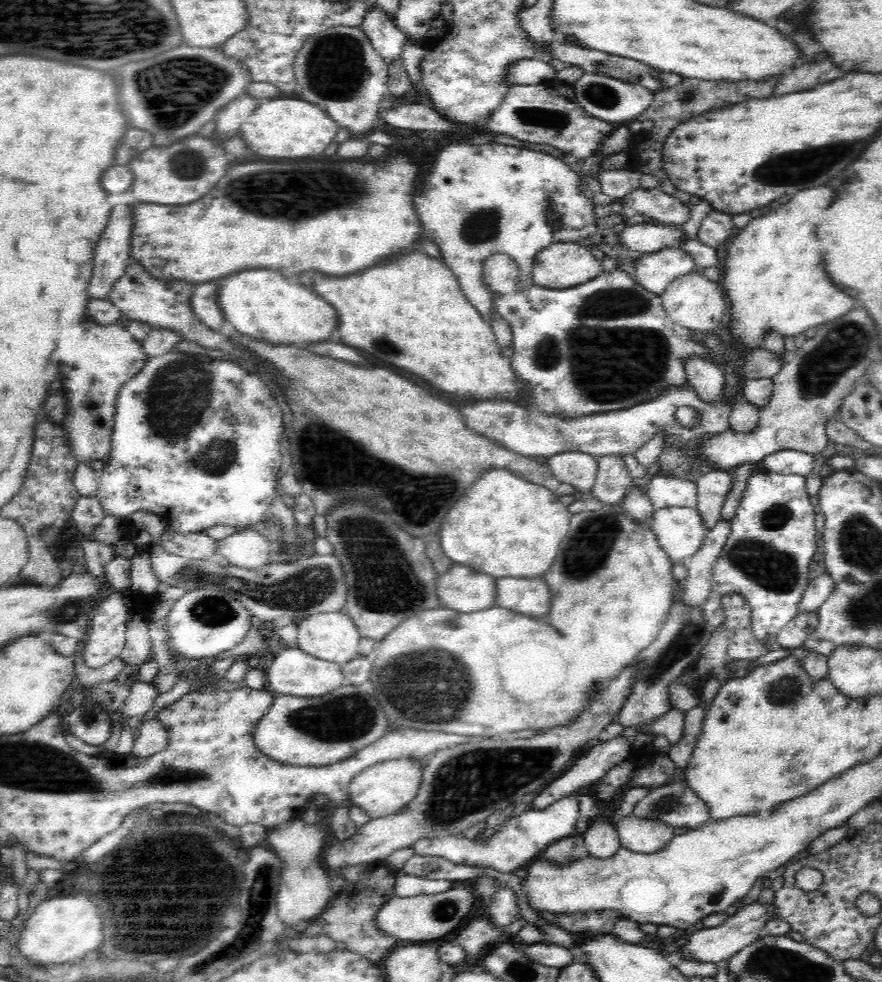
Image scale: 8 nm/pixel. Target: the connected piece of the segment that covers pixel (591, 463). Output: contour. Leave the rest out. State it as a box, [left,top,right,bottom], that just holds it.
[547,451,598,495]

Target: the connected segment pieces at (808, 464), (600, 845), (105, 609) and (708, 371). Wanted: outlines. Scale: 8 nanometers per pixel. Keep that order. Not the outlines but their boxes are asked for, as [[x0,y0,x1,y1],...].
[[762,450,813,476],[583,814,621,858],[83,589,128,668],[684,356,731,404]]

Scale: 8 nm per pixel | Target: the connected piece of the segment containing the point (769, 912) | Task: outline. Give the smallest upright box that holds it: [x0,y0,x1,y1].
[679,902,776,964]

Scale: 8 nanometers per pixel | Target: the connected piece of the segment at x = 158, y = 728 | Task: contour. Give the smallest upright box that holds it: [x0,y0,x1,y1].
[131,719,168,758]

